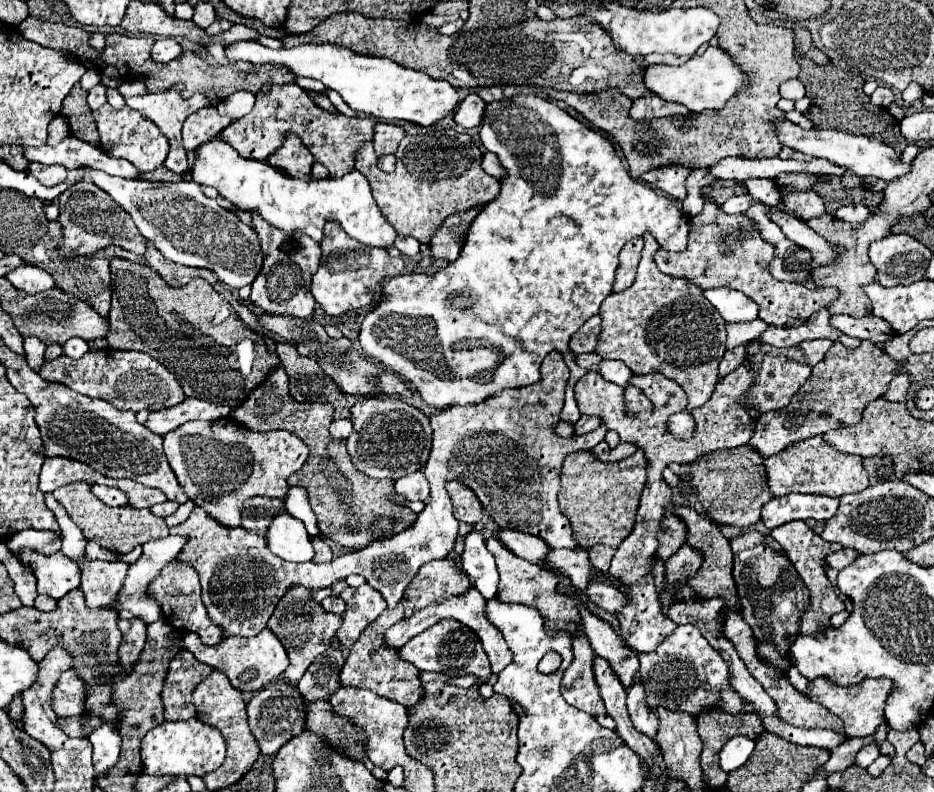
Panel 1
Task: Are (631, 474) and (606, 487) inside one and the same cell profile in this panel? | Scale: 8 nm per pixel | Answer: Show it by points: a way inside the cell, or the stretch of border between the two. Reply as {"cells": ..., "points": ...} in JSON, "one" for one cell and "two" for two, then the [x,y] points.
{"cells":"one","points":[[618,478]]}

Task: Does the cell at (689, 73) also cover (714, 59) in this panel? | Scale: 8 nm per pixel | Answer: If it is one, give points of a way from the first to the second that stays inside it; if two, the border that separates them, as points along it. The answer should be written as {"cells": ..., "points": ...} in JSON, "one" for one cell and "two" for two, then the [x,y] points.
{"cells":"one","points":[[701,67]]}

